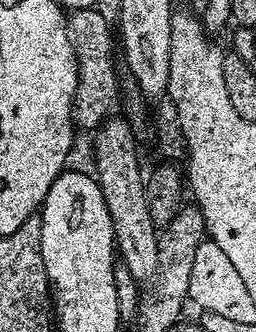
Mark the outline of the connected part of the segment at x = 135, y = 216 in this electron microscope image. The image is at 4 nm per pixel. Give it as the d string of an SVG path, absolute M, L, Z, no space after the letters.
M112 115L94 130L93 137L95 137L93 173L105 195L105 207L109 207L118 256L136 283L150 282L159 269L157 263L159 234L156 225L149 219L145 173L139 170L139 153L135 150L137 148L135 136L129 123L123 120L122 116Z

